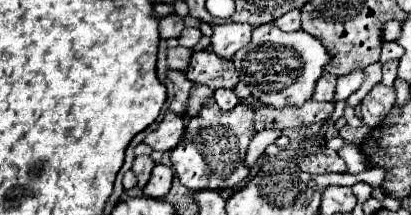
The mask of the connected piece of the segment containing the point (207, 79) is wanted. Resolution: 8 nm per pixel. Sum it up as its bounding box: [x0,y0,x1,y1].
[185,51,239,89]

